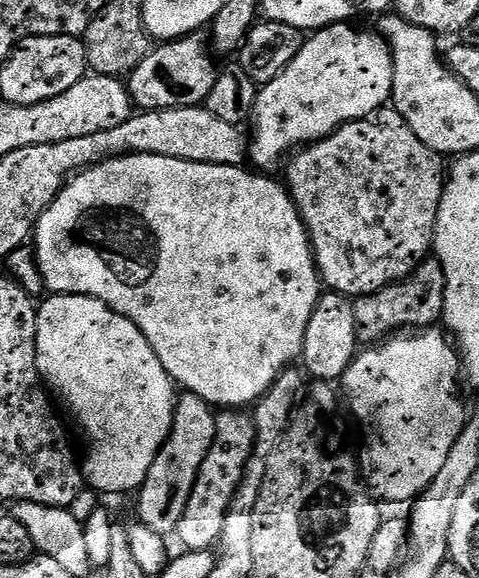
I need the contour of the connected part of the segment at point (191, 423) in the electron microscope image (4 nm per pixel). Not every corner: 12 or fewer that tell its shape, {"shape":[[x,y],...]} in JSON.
{"shape":[[185,393],[139,488],[140,522],[176,532],[217,416]]}

